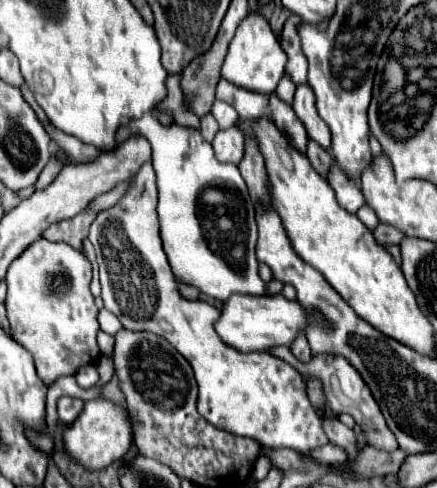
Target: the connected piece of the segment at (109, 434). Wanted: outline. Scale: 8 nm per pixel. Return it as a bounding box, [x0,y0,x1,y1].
[62,400,134,470]

